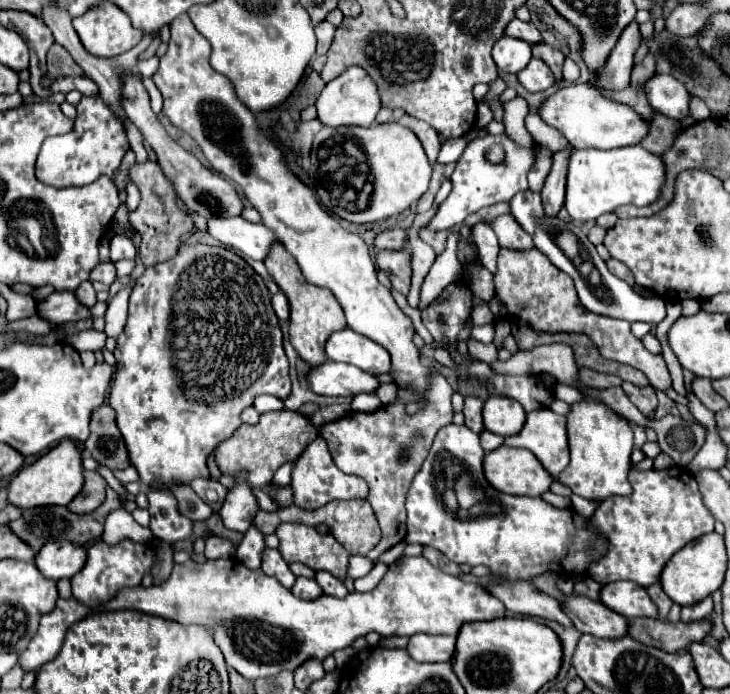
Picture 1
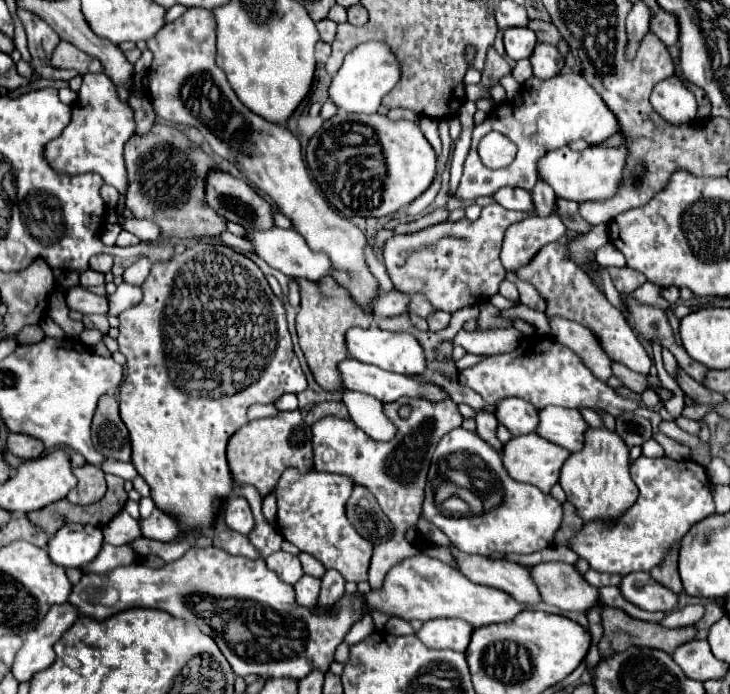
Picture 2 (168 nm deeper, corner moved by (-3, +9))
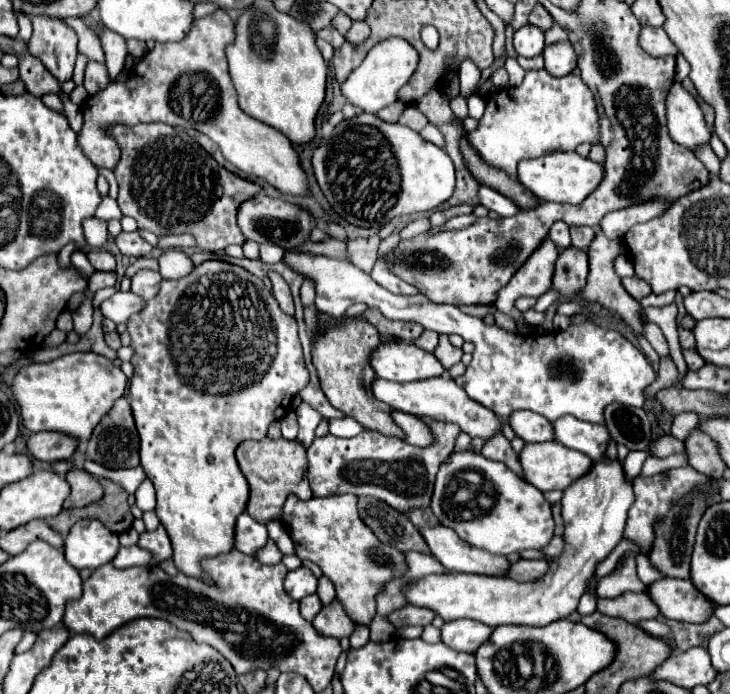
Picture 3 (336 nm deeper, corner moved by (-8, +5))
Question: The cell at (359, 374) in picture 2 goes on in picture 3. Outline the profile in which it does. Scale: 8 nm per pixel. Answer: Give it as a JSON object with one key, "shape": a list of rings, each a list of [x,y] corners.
{"shape":[[[440,376],[440,378],[428,378],[428,380],[418,380],[418,382],[388,382],[382,378],[376,378],[374,384],[370,384],[372,394],[392,406],[394,410],[412,414],[412,416],[428,416],[432,420],[444,420],[444,422],[454,422],[462,428],[462,432],[474,436],[480,436],[488,440],[494,432],[500,430],[502,418],[496,416],[492,410],[476,404],[468,394],[450,378],[450,376]]]}

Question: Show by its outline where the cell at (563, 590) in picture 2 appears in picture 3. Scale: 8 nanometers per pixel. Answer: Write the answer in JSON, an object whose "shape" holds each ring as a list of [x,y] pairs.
{"shape":[[[518,560],[510,568],[510,578],[516,582],[540,580],[548,572],[550,564],[546,560]]]}

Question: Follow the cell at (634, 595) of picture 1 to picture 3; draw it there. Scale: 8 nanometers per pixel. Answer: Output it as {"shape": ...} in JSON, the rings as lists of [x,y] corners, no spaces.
{"shape":[[[660,578],[646,586],[660,614],[680,622],[706,622],[712,616],[712,602],[702,596],[690,580]]]}

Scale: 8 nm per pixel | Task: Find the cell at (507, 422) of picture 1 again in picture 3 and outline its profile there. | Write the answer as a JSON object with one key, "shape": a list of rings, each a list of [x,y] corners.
{"shape":[[[516,410],[508,418],[508,424],[516,432],[516,436],[520,436],[524,442],[538,442],[534,438],[544,438],[544,440],[552,440],[554,438],[552,422],[546,420],[544,416],[528,412],[528,410]]]}

